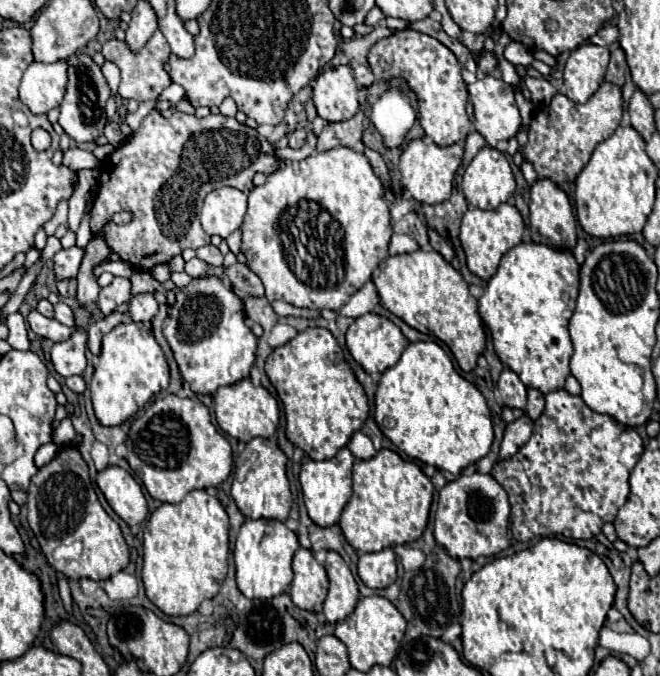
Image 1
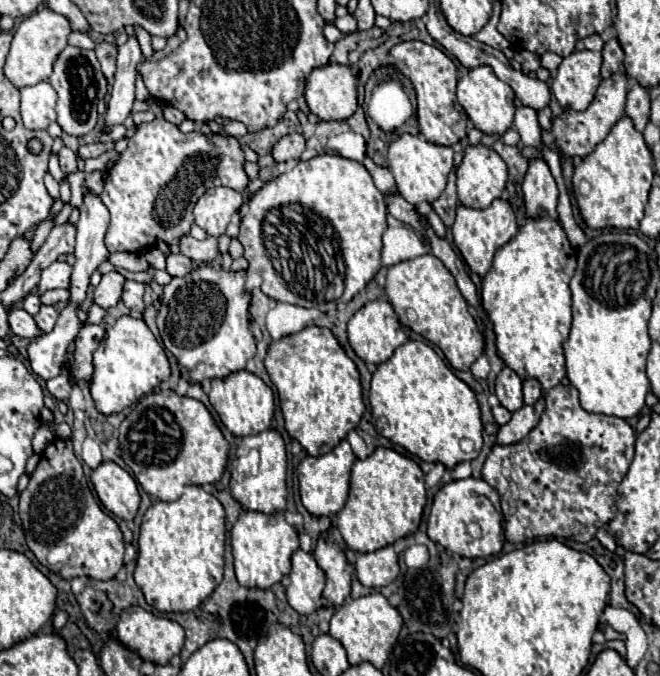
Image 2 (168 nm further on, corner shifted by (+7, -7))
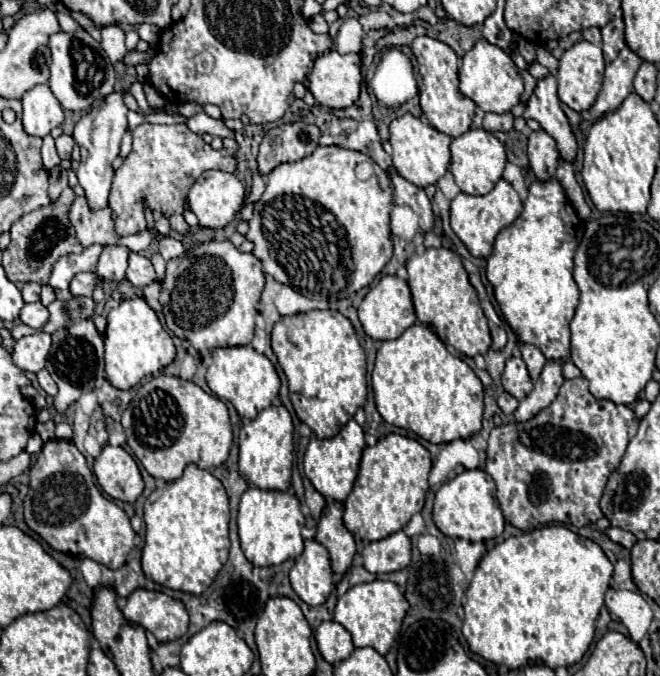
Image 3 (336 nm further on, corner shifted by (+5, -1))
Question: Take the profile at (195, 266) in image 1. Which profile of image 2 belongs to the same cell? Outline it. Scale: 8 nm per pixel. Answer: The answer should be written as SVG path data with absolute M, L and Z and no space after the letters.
M170 254L166 258L166 270L170 276L186 276L194 270L194 264L184 254Z

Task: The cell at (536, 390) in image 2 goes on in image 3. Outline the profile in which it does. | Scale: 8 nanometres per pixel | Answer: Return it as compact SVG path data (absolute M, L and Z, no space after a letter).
M518 342L518 348L520 348L520 352L522 352L522 358L524 358L526 366L528 366L528 372L530 372L530 376L532 376L532 380L536 380L536 378L540 376L540 370L544 368L544 362L546 362L544 354L540 352L538 346L526 344L526 342Z

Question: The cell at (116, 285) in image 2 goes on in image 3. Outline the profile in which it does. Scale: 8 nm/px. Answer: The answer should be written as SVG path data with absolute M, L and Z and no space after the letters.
M104 246L102 254L98 258L98 266L96 272L106 280L106 282L122 282L124 280L124 272L128 266L128 248L126 246Z

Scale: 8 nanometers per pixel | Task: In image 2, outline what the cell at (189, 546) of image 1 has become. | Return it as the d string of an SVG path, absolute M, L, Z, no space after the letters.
M186 486L184 494L174 502L154 502L142 518L138 538L138 562L134 580L140 586L146 602L158 612L190 612L202 604L222 582L224 542L226 542L226 514L222 504L200 486Z

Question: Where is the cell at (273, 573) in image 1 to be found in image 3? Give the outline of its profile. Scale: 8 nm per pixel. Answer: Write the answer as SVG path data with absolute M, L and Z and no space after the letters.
M248 486L240 498L238 510L238 532L246 558L256 566L280 564L288 558L298 558L304 548L300 530L304 528L306 518L300 512L300 500L292 492L262 490L258 486Z

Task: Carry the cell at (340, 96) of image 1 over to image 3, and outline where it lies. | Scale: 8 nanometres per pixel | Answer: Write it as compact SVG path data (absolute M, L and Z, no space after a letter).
M330 50L316 58L308 74L308 90L320 106L338 110L358 100L362 84L360 54L340 54Z

